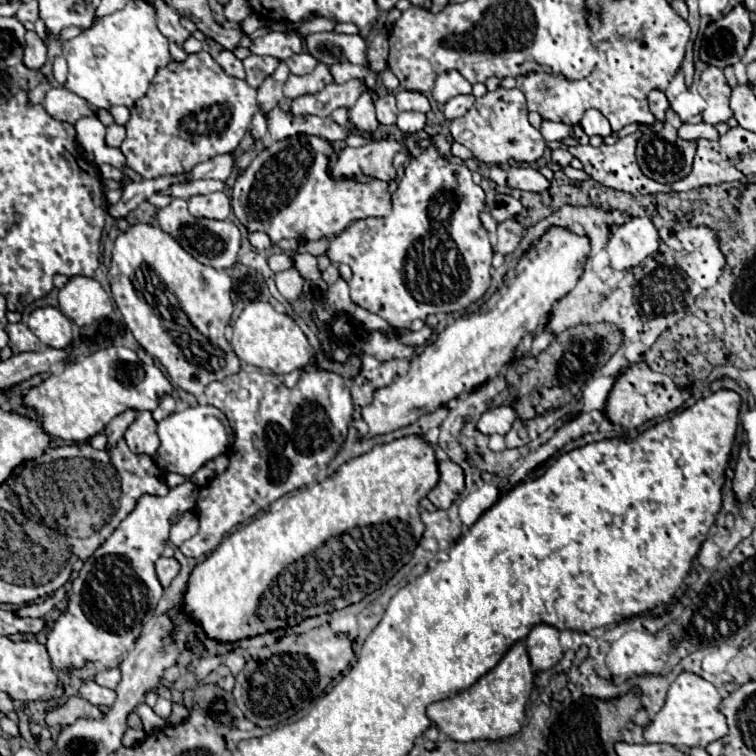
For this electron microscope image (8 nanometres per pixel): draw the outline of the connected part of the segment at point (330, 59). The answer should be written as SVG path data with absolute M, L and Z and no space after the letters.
M314 33L306 37L306 47L318 61L326 65L338 61L350 61L362 65L366 61L366 43L360 35Z

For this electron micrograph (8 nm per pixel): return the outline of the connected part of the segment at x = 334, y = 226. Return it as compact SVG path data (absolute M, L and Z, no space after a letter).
M294 135L282 141L272 143L266 147L250 167L236 179L232 189L232 209L240 223L248 231L264 231L272 243L282 239L298 239L298 241L316 241L322 237L336 237L340 235L352 221L366 219L366 217L384 217L390 213L390 193L388 183L380 179L372 179L368 183L360 183L356 179L334 179L328 163L332 155L332 143L318 137L318 135Z

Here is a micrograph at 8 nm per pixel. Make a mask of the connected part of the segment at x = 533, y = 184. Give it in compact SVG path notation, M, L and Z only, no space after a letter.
M512 165L508 167L508 179L506 185L512 189L522 189L522 191L534 191L534 193L542 193L550 187L550 181L546 177L542 177L536 169L532 167L522 167L522 165Z

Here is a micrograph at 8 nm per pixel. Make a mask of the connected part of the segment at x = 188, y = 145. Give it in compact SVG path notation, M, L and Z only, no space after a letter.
M206 53L188 55L184 61L170 61L164 69L156 71L156 77L150 83L150 89L140 101L134 101L130 107L130 119L126 127L126 139L120 145L120 151L126 157L126 165L140 173L144 179L156 179L162 175L184 173L194 165L204 163L216 155L234 151L244 133L250 127L252 115L258 111L256 89L252 89L246 81L230 77L224 69Z

